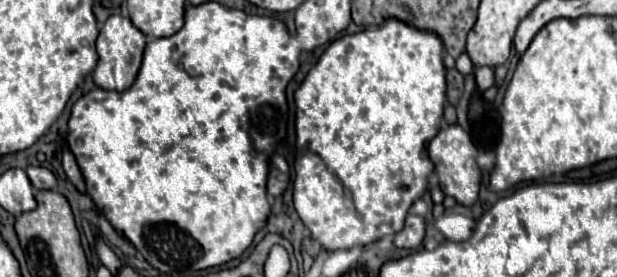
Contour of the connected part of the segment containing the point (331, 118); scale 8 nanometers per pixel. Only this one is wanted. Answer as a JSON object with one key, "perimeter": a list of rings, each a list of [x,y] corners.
{"perimeter":[[[387,20],[377,30],[367,28],[363,32],[343,36],[329,44],[329,48],[323,52],[319,62],[309,70],[307,78],[295,92],[295,130],[297,130],[297,162],[295,162],[295,180],[293,180],[293,204],[303,220],[305,226],[309,226],[311,236],[325,248],[327,252],[333,250],[351,250],[355,246],[367,246],[375,240],[381,240],[383,236],[397,234],[403,230],[405,216],[411,208],[411,204],[423,196],[427,190],[427,178],[433,172],[433,162],[427,154],[427,144],[431,138],[439,132],[439,124],[443,118],[443,106],[445,106],[445,68],[443,68],[443,44],[439,36],[421,32],[417,28],[411,28],[399,20]]]}

